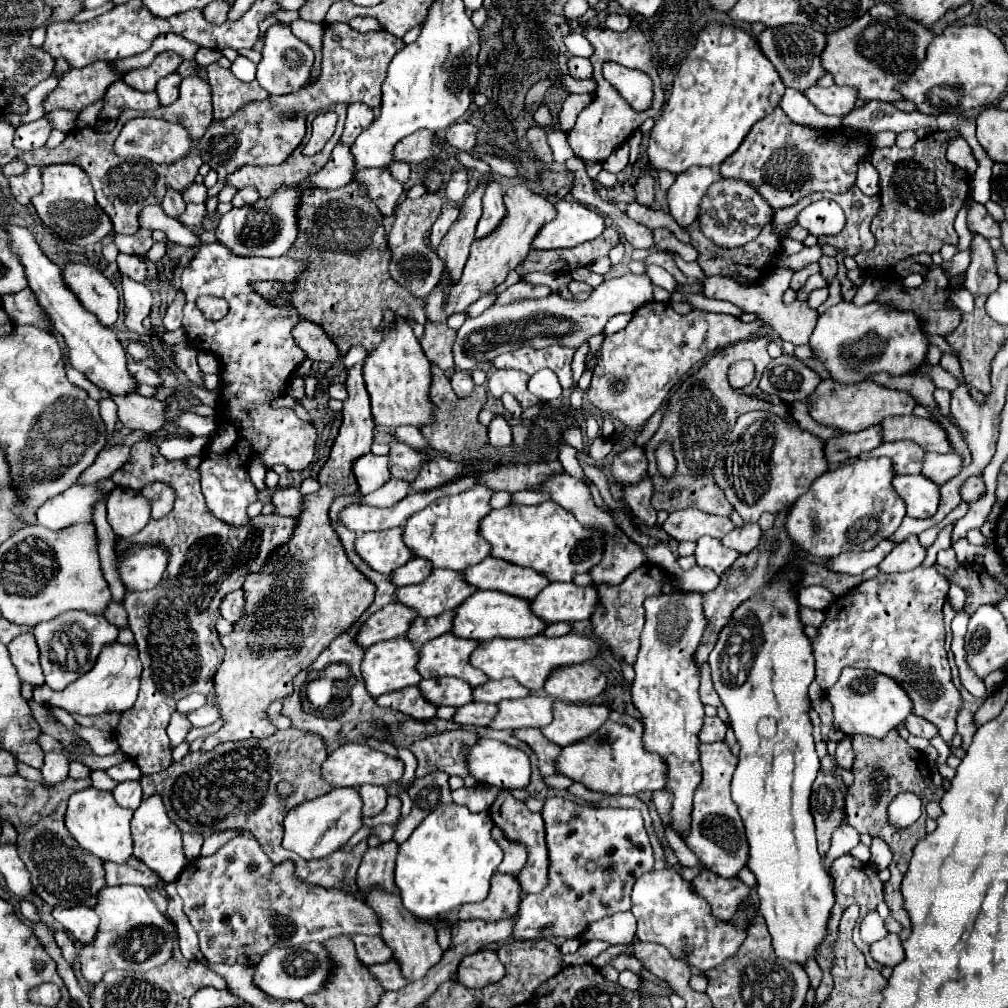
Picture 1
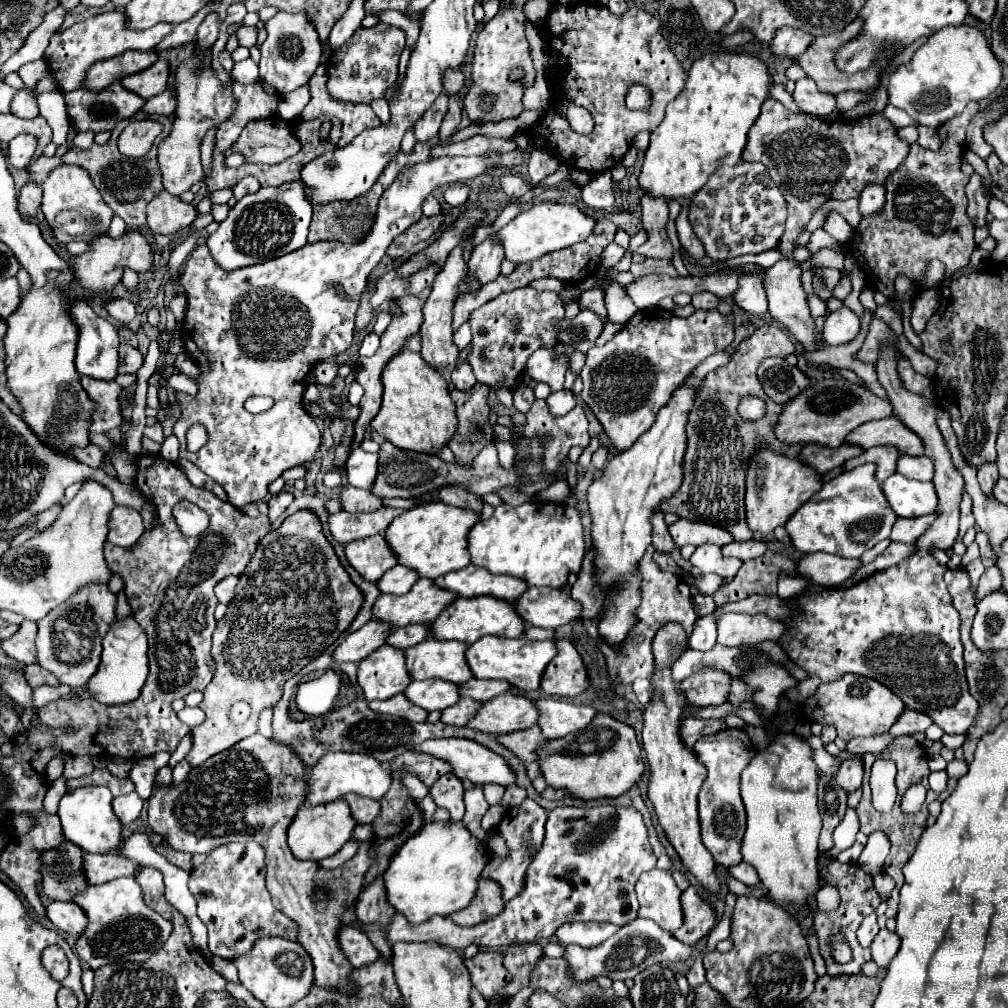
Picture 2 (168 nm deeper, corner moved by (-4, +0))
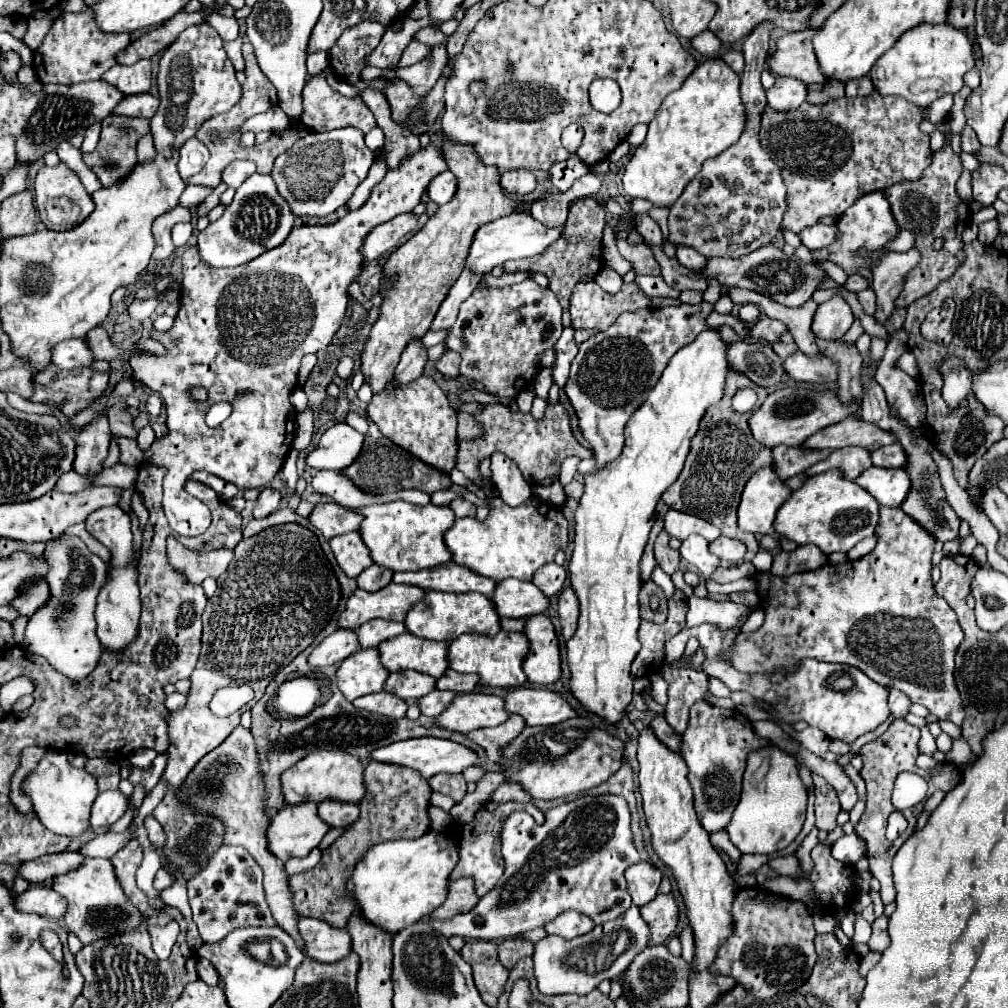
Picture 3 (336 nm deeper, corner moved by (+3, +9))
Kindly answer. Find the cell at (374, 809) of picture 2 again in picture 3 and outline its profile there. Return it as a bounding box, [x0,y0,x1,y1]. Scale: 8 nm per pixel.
[319,801,359,827]

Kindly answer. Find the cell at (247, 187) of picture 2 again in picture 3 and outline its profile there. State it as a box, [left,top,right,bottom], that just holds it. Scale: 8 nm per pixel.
[223,159,255,187]

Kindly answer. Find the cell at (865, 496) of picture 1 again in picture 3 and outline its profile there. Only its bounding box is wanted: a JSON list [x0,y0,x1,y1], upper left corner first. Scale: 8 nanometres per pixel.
[773,469,879,555]

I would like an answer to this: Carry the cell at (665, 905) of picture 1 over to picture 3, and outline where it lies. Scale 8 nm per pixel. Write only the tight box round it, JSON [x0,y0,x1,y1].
[625,861,661,907]

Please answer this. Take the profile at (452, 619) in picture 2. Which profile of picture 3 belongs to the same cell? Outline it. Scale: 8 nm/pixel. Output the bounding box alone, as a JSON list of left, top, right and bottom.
[405,591,499,641]

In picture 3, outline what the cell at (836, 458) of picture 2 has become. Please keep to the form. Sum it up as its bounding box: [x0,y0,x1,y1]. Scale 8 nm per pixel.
[773,447,831,479]

